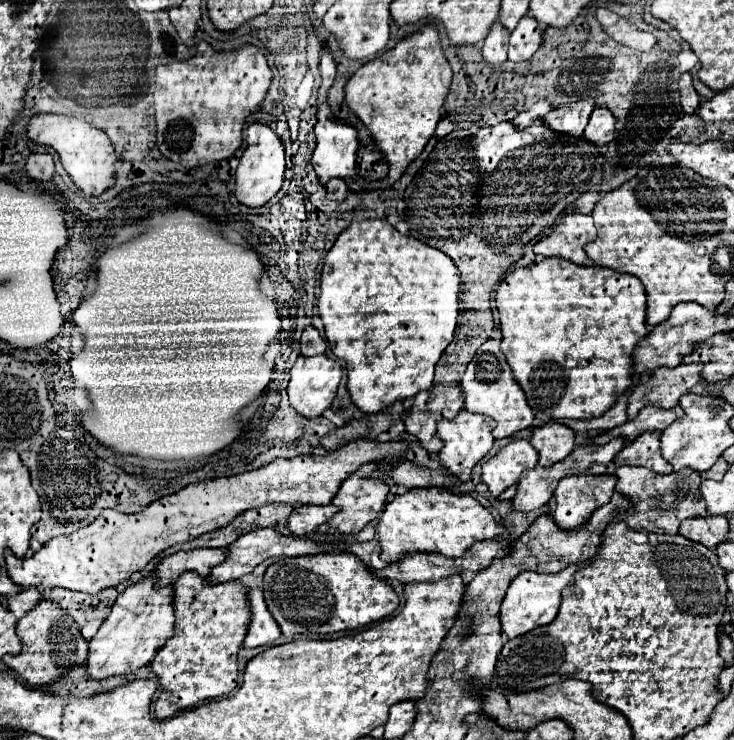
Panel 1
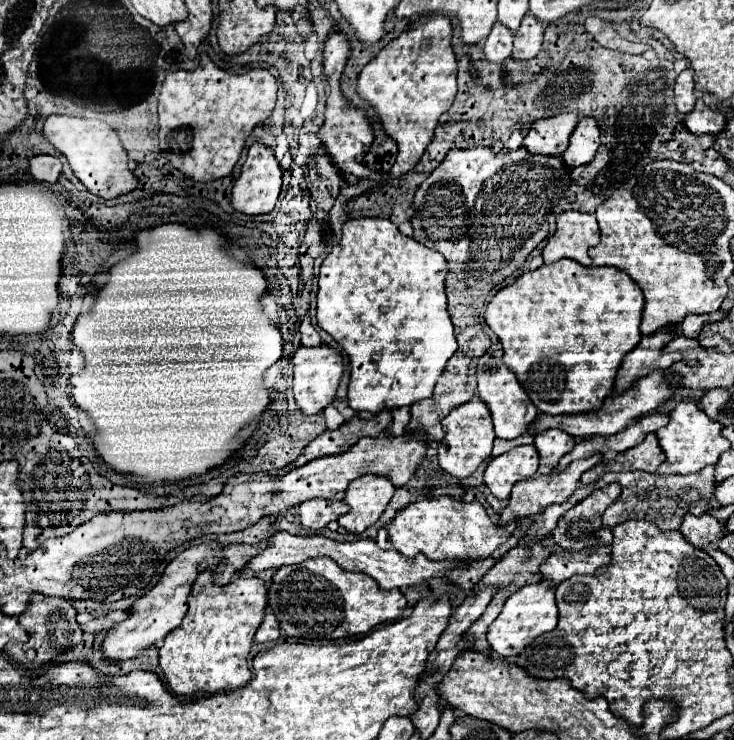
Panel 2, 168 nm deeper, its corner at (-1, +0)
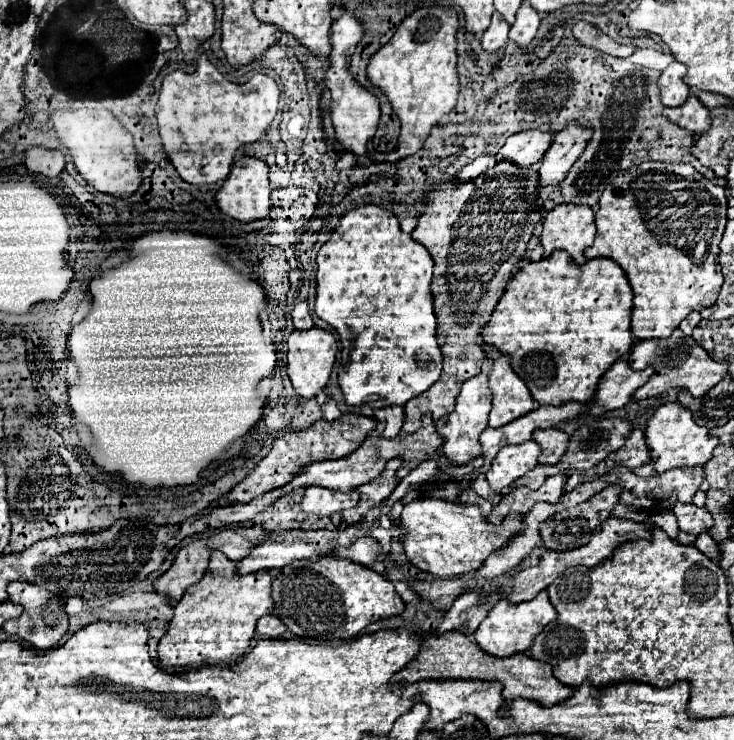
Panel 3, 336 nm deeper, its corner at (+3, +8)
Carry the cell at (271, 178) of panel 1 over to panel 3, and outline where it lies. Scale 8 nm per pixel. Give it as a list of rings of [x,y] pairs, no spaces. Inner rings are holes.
[[[242,155],[236,159],[228,179],[224,181],[222,189],[216,193],[218,207],[238,219],[238,221],[254,221],[268,215],[270,209],[270,183],[268,183],[268,165],[262,159],[256,159],[252,155]]]

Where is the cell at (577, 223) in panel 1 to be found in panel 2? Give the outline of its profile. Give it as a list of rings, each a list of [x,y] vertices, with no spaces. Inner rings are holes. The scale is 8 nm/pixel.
[[[564,211],[556,219],[556,233],[548,239],[546,247],[542,249],[542,257],[544,263],[568,257],[588,267],[592,265],[588,249],[596,247],[598,243],[600,243],[600,229],[594,215],[580,211]]]

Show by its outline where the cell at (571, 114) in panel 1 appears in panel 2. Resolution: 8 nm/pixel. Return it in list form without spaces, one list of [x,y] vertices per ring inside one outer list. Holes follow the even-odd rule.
[[[564,113],[550,119],[540,119],[532,123],[530,131],[522,141],[522,147],[528,153],[562,155],[562,151],[568,147],[568,139],[576,123],[578,123],[578,113]]]

